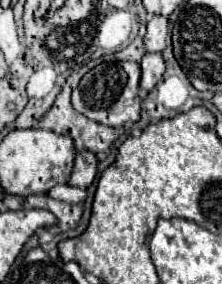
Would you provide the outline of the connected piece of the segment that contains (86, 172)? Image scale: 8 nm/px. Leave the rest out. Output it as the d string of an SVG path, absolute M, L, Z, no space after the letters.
M78 151L74 159L74 171L68 183L80 189L88 189L96 177L96 165L98 165L98 159L94 153Z

